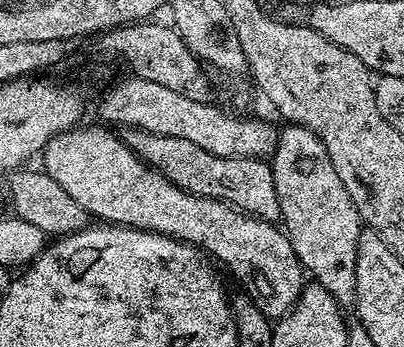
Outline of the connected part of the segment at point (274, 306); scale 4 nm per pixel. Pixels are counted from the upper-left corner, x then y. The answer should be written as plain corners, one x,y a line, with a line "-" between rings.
80,124
54,135
42,151
44,173
49,174
59,184
62,192
70,196
70,200
79,204
93,219
138,230
150,230
153,234
166,234
169,238
178,238
182,242
190,242
193,246
203,248
217,263
225,262
232,269
233,276
240,281
240,286
244,289
241,291
251,298
253,304
270,320
279,320
291,310
304,291
306,271
295,255
287,234
279,225
268,222
265,218
246,214
235,206
228,206
213,198
199,198
196,194
187,194
185,190
179,190
173,182
163,178
157,170
142,161
124,143
119,133
102,124
84,125

